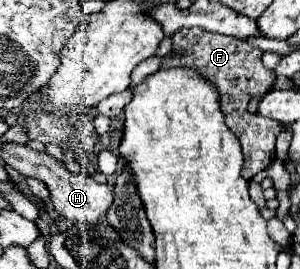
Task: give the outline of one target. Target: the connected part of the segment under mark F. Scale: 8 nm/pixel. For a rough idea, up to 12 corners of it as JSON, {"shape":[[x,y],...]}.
{"shape":[[181,28],[161,68],[195,66],[251,180],[275,160],[281,124],[249,112],[275,72],[245,40]]}

